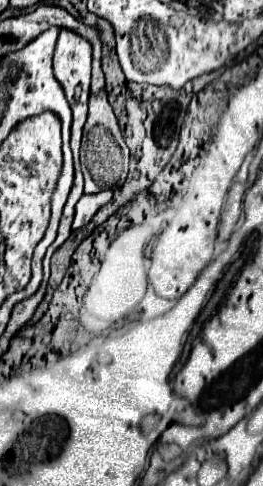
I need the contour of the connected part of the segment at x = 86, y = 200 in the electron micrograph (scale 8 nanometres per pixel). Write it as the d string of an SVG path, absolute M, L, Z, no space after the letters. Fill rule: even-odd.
M103 189L101 193L95 195L83 195L77 205L75 205L75 217L73 217L73 229L79 229L83 225L87 225L91 221L91 217L105 205L109 203L113 197L111 189Z

